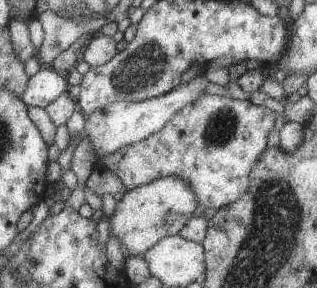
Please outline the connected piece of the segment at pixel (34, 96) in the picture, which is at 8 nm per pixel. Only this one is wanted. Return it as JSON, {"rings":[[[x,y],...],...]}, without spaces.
{"rings":[[[39,69],[29,77],[29,85],[21,98],[30,107],[46,109],[59,95],[67,93],[68,86],[67,78],[53,69]]]}

